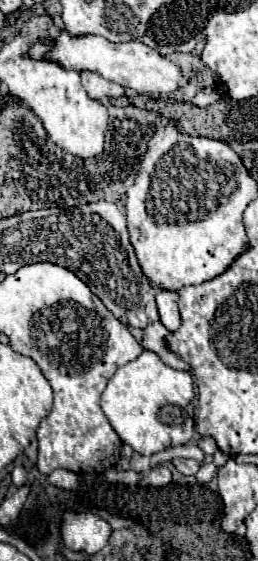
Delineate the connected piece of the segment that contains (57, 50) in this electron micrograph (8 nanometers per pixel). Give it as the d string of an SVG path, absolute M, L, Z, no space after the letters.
M66 31L60 33L58 41L52 45L42 45L36 43L30 49L30 55L34 59L50 59L60 63L64 69L76 69L76 71L98 71L102 77L130 87L136 93L148 93L148 95L172 95L176 89L184 89L190 79L166 57L162 57L156 49L140 43L140 41L130 41L130 43L110 43L104 37L88 35L88 37L72 37Z

